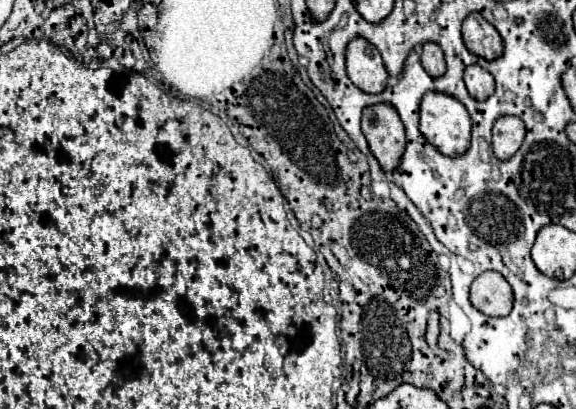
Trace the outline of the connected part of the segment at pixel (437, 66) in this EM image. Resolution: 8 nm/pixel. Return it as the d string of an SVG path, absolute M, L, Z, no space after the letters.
M429 42L423 44L423 52L421 52L421 64L425 68L425 72L433 78L441 78L445 74L445 58L443 58L443 50Z

